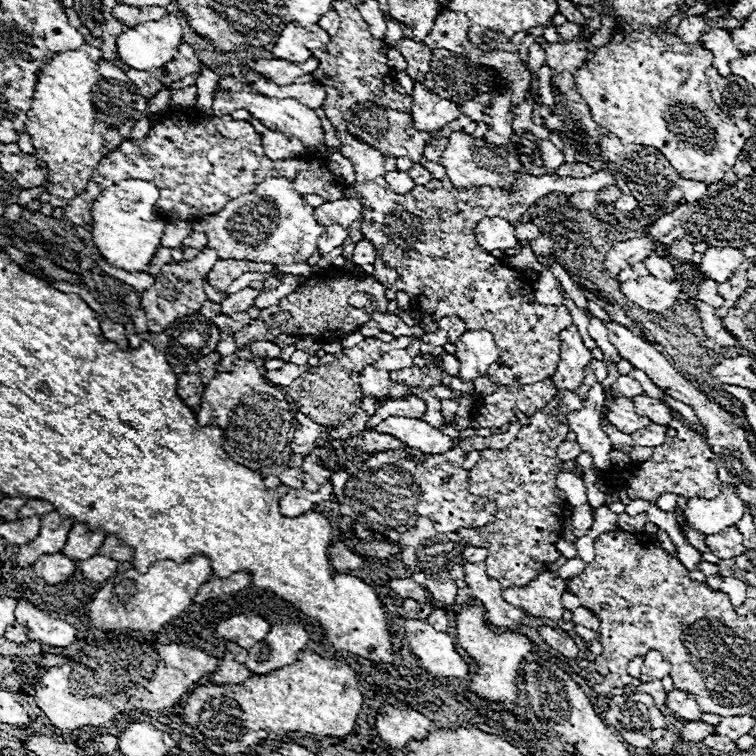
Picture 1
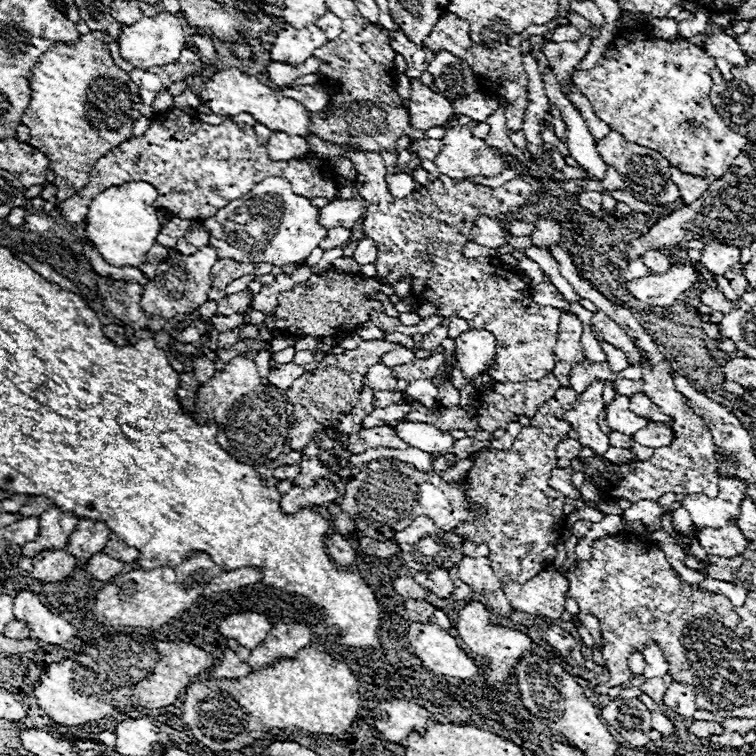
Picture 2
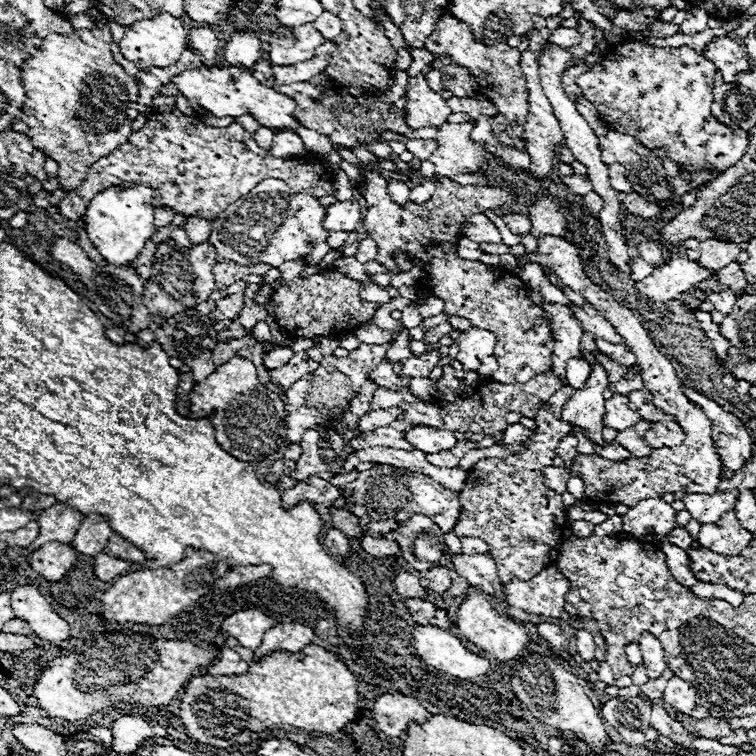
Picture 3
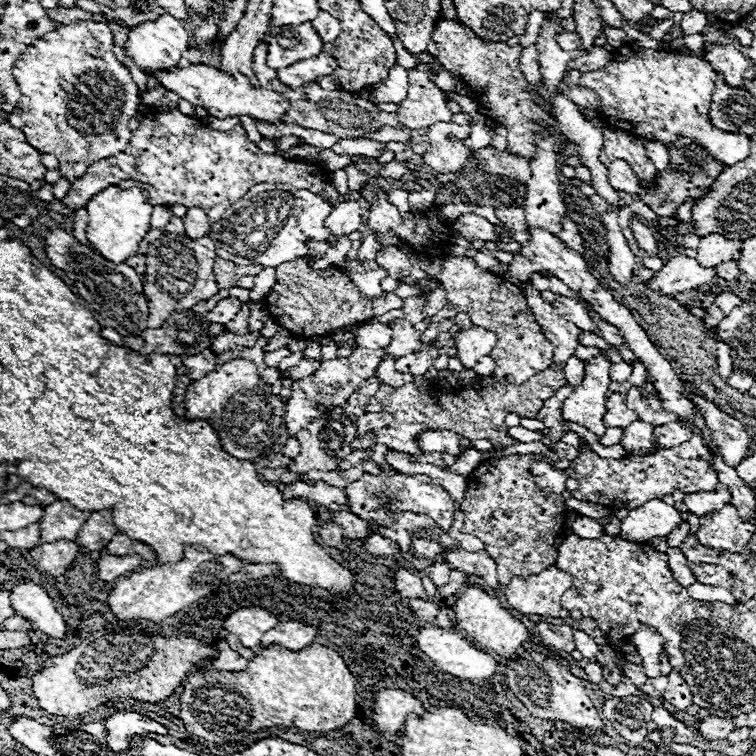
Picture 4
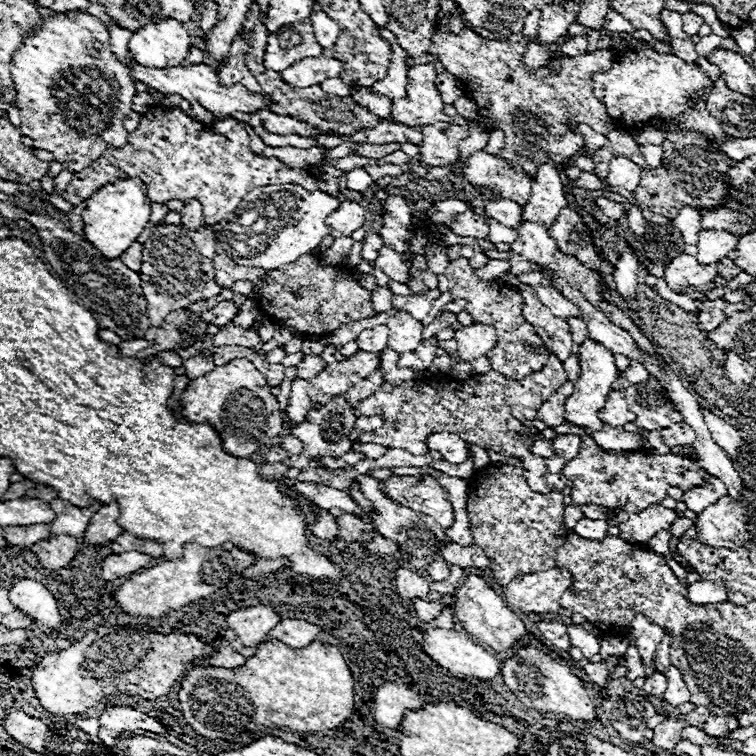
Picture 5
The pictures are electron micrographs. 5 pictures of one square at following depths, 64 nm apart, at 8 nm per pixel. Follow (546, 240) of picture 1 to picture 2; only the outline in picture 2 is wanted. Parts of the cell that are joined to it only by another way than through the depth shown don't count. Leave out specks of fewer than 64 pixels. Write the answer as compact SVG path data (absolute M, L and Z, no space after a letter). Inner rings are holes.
M546 214L538 220L530 238L532 244L536 244L538 248L548 248L552 242L558 242L562 238L562 228L550 214Z

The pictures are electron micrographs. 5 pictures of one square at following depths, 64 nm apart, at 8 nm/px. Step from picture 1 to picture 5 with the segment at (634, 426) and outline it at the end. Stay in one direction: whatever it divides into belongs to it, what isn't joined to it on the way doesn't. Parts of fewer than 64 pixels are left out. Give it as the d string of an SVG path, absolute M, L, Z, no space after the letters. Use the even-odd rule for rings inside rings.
M612 390L606 398L606 406L600 410L600 420L610 426L624 426L626 422L634 422L634 414L628 410L628 402L624 392Z

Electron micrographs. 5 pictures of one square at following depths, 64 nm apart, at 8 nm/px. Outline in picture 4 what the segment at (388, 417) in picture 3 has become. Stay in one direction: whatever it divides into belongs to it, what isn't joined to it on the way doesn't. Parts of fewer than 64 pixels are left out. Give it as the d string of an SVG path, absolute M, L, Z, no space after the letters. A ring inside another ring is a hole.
M368 412L368 414L362 414L356 418L356 430L358 434L364 434L364 432L374 432L378 428L384 428L392 422L392 416L390 414L384 414L384 412Z

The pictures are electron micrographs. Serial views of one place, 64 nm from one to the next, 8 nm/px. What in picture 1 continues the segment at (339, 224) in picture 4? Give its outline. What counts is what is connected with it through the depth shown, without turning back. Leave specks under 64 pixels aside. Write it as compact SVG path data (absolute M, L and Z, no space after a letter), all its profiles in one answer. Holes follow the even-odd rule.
M340 198L334 202L324 202L316 208L316 220L322 226L340 224L348 228L352 222L362 218L362 202L358 198Z

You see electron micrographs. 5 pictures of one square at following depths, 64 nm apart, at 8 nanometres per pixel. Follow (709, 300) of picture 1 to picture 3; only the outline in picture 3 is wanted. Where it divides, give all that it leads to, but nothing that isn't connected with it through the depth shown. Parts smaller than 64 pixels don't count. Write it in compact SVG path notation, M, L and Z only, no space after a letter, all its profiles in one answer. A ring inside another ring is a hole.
M722 290L722 292L712 292L712 294L708 294L708 298L706 298L708 302L712 302L714 304L714 308L716 310L720 310L722 314L728 314L730 310L732 310L732 306L736 304L736 296L732 294L732 292L728 292L728 290Z

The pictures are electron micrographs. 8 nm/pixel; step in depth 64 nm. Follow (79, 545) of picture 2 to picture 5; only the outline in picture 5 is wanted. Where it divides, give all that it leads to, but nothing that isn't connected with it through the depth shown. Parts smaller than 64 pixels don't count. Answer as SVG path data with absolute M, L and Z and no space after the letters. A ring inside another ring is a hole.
M110 502L110 504L102 506L92 516L92 522L88 524L88 528L84 532L84 540L90 544L102 544L102 546L112 542L122 530L118 524L118 516L120 516L118 502Z

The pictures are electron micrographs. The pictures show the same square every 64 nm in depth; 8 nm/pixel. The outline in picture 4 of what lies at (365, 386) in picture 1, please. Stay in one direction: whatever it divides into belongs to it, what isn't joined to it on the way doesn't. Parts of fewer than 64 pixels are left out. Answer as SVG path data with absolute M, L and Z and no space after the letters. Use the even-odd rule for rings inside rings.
M386 354L384 360L380 362L380 366L378 366L378 370L376 370L376 376L380 378L382 384L388 384L388 386L392 386L392 388L398 388L398 386L402 386L402 384L414 380L412 374L408 374L408 372L406 372L406 374L396 372L396 368L394 368L394 358L392 358L390 354Z

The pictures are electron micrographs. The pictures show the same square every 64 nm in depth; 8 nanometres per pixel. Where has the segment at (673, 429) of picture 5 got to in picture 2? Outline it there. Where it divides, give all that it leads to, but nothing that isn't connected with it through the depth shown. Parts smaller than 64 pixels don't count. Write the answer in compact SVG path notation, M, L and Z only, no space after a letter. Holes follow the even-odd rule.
M650 422L646 428L638 430L634 434L634 440L640 442L642 446L650 446L650 448L662 448L662 446L670 446L674 442L674 432L668 424L662 422Z

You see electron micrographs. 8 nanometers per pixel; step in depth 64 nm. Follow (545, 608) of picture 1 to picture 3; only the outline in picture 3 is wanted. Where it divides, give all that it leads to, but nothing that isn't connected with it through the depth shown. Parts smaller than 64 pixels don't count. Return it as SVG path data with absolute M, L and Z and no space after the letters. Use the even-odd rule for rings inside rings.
M548 566L530 580L510 580L504 584L506 602L528 614L560 618L564 612L564 594L570 590L570 580L556 568Z

